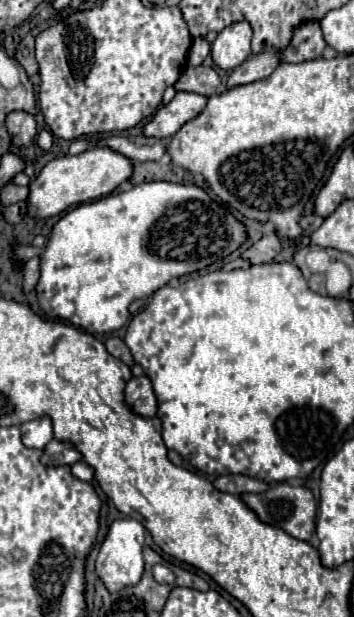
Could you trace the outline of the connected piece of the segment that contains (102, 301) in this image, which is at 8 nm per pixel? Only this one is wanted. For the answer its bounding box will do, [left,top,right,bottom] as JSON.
[36,182,248,332]

